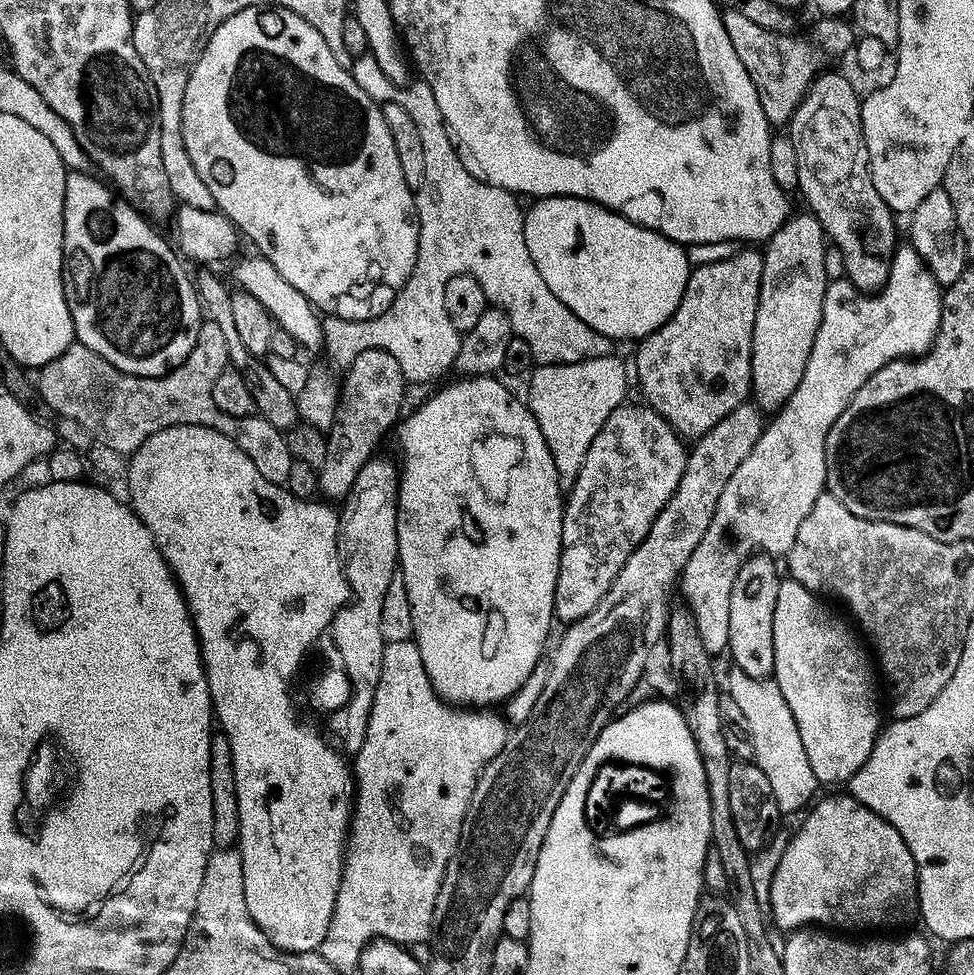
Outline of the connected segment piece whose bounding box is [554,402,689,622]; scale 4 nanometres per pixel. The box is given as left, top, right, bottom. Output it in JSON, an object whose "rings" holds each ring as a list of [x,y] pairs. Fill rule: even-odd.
{"rings":[[[625,402],[612,411],[610,418],[606,418],[594,442],[590,442],[590,450],[586,450],[586,462],[582,462],[582,470],[578,470],[578,478],[567,493],[562,522],[560,569],[554,594],[554,616],[557,621],[581,620],[596,609],[598,602],[602,602],[610,590],[614,578],[618,578],[626,558],[630,558],[642,538],[650,534],[650,526],[654,526],[658,514],[662,514],[666,502],[670,502],[678,490],[678,484],[682,482],[689,454],[685,441],[647,403],[639,403]]]}

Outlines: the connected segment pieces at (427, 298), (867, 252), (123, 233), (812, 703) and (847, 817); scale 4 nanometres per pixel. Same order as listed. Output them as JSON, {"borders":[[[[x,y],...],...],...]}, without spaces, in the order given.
{"borders":[[[[371,54],[357,56],[352,61],[350,69],[354,82],[362,86],[373,97],[384,102],[402,106],[410,118],[414,118],[414,126],[418,126],[418,135],[422,138],[422,150],[426,150],[426,178],[422,178],[422,186],[414,192],[414,211],[416,222],[420,225],[418,234],[418,258],[408,281],[397,291],[392,305],[380,316],[372,319],[343,320],[340,314],[332,314],[323,321],[324,343],[332,360],[341,366],[347,366],[362,354],[362,350],[386,350],[386,354],[394,354],[398,366],[402,366],[405,381],[416,384],[428,384],[436,380],[447,368],[456,363],[456,348],[448,348],[448,335],[453,335],[454,329],[446,314],[444,295],[446,282],[455,276],[473,276],[482,286],[489,305],[503,310],[510,318],[510,326],[515,335],[521,336],[530,346],[533,361],[541,364],[573,364],[590,358],[602,358],[609,355],[610,341],[607,336],[598,334],[582,318],[578,318],[567,306],[559,300],[546,286],[542,274],[538,274],[538,266],[534,266],[534,258],[530,258],[530,250],[526,250],[526,234],[524,233],[525,209],[515,195],[488,183],[476,173],[466,170],[456,152],[456,145],[444,125],[442,114],[438,110],[438,102],[434,102],[434,94],[424,79],[417,79],[403,86],[394,83],[382,72]]],[[[825,70],[813,80],[807,96],[790,121],[790,135],[798,150],[798,192],[799,195],[804,195],[804,200],[808,203],[807,211],[818,218],[825,237],[842,252],[845,277],[861,292],[875,294],[884,287],[888,275],[892,273],[892,255],[898,247],[897,217],[886,206],[886,202],[882,202],[882,194],[874,190],[860,121],[861,93],[856,93],[855,86],[846,77],[832,71]]],[[[68,172],[66,178],[64,296],[72,315],[72,330],[79,343],[126,374],[165,376],[175,370],[196,345],[202,323],[196,286],[193,277],[188,277],[187,270],[180,265],[177,249],[171,244],[172,249],[129,201],[117,195],[103,179],[100,180],[95,180],[88,172]]],[[[781,579],[778,586],[778,602],[774,606],[772,676],[778,690],[782,690],[782,698],[786,698],[786,706],[790,706],[790,714],[794,714],[794,722],[798,722],[798,735],[802,737],[806,758],[810,758],[810,770],[814,770],[817,785],[844,786],[864,765],[866,758],[870,758],[870,750],[876,745],[876,738],[882,731],[880,704],[876,701],[877,677],[874,675],[873,661],[869,653],[868,656],[864,653],[865,645],[861,637],[850,627],[849,621],[839,620],[834,613],[827,612],[820,603],[821,597],[797,580]]],[[[843,795],[828,796],[825,800],[817,799],[807,813],[809,816],[801,822],[800,829],[789,835],[786,854],[782,854],[782,862],[778,862],[778,870],[774,870],[774,882],[770,886],[770,902],[767,907],[770,909],[770,920],[773,925],[776,923],[778,927],[786,928],[785,930],[795,930],[809,926],[828,926],[828,923],[833,920],[838,926],[836,928],[840,930],[844,930],[842,928],[872,928],[875,924],[886,923],[891,916],[902,915],[911,904],[913,907],[916,900],[916,863],[906,842],[902,842],[902,834],[898,834],[898,830],[894,830],[890,822],[886,822],[881,816],[871,812],[866,805],[859,804],[852,795]]]]}

